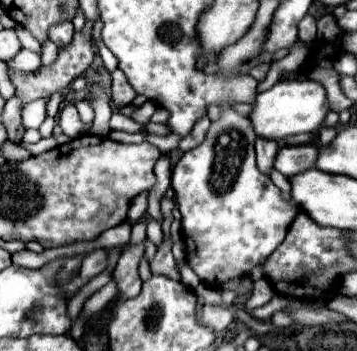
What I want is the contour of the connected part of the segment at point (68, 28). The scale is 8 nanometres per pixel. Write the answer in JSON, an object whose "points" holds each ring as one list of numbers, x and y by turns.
{"points":[[63,21,61,25,53,25,53,29,49,29,49,39,57,45,57,47,65,47,73,37,73,25,69,21]]}

